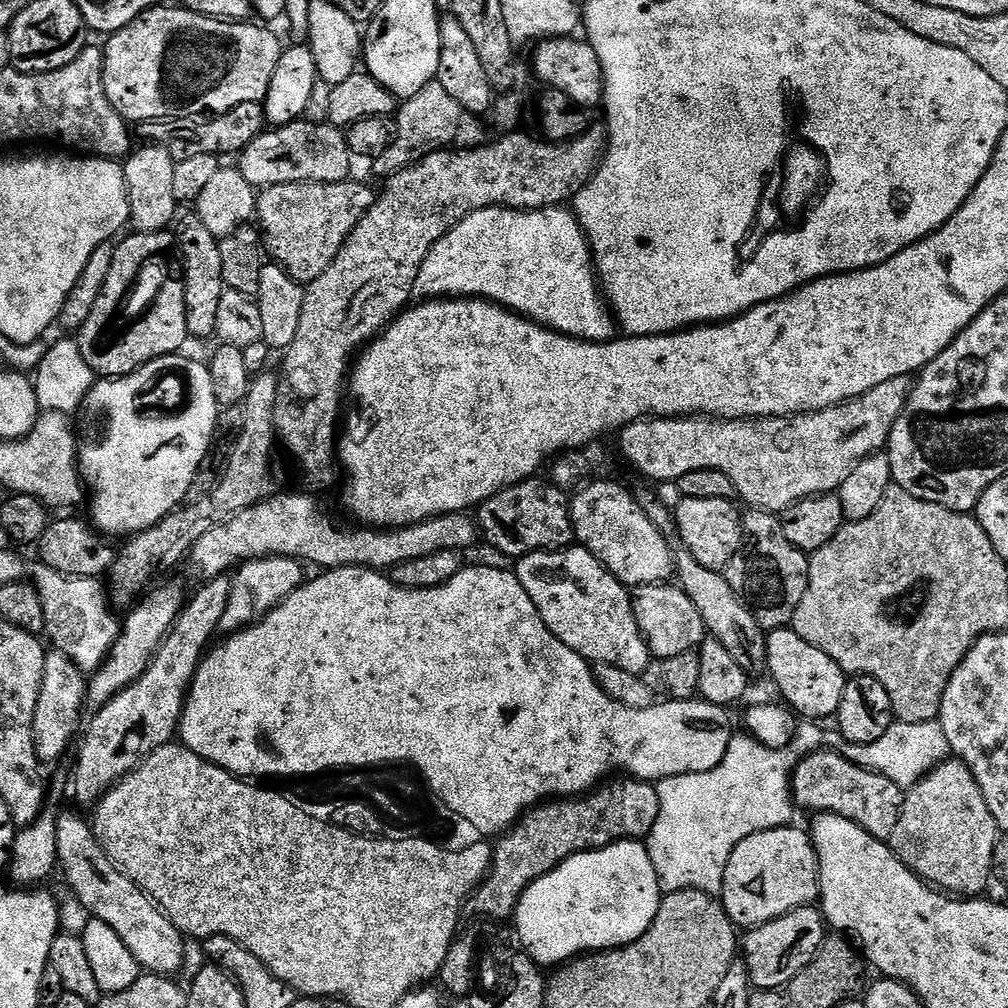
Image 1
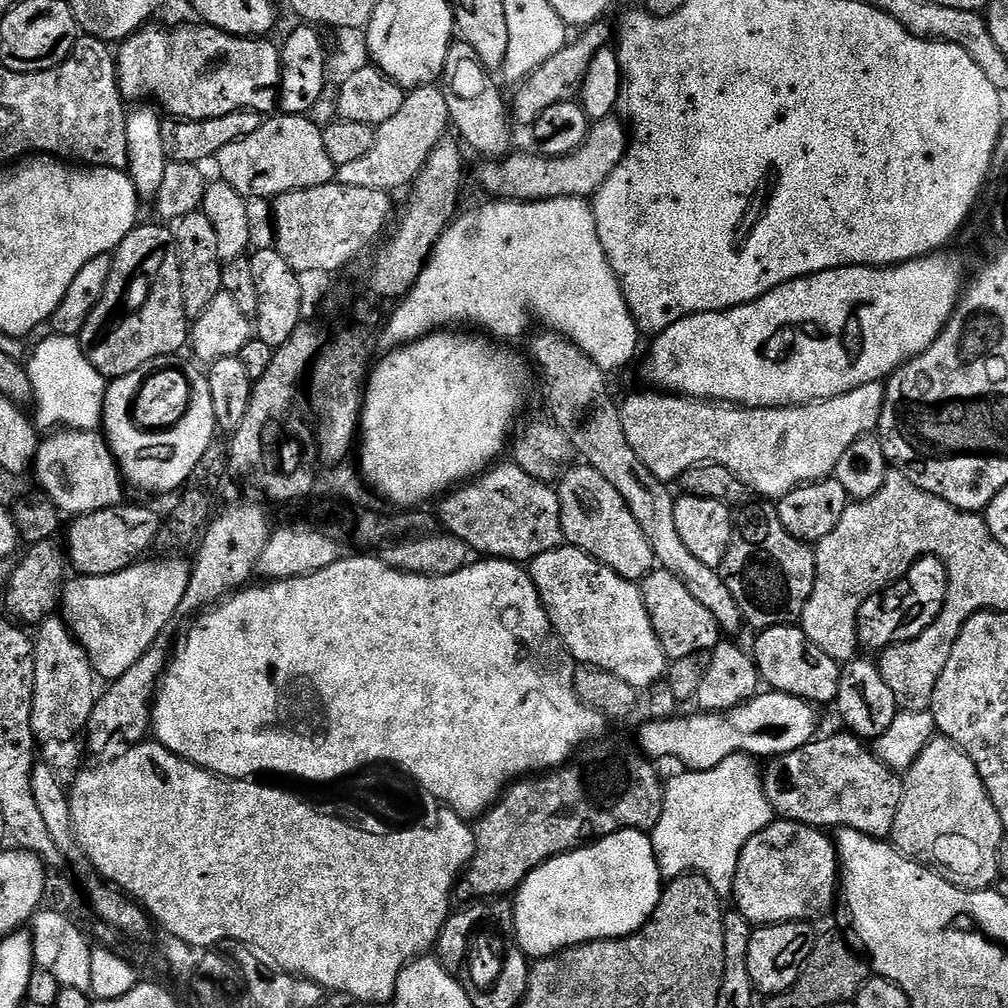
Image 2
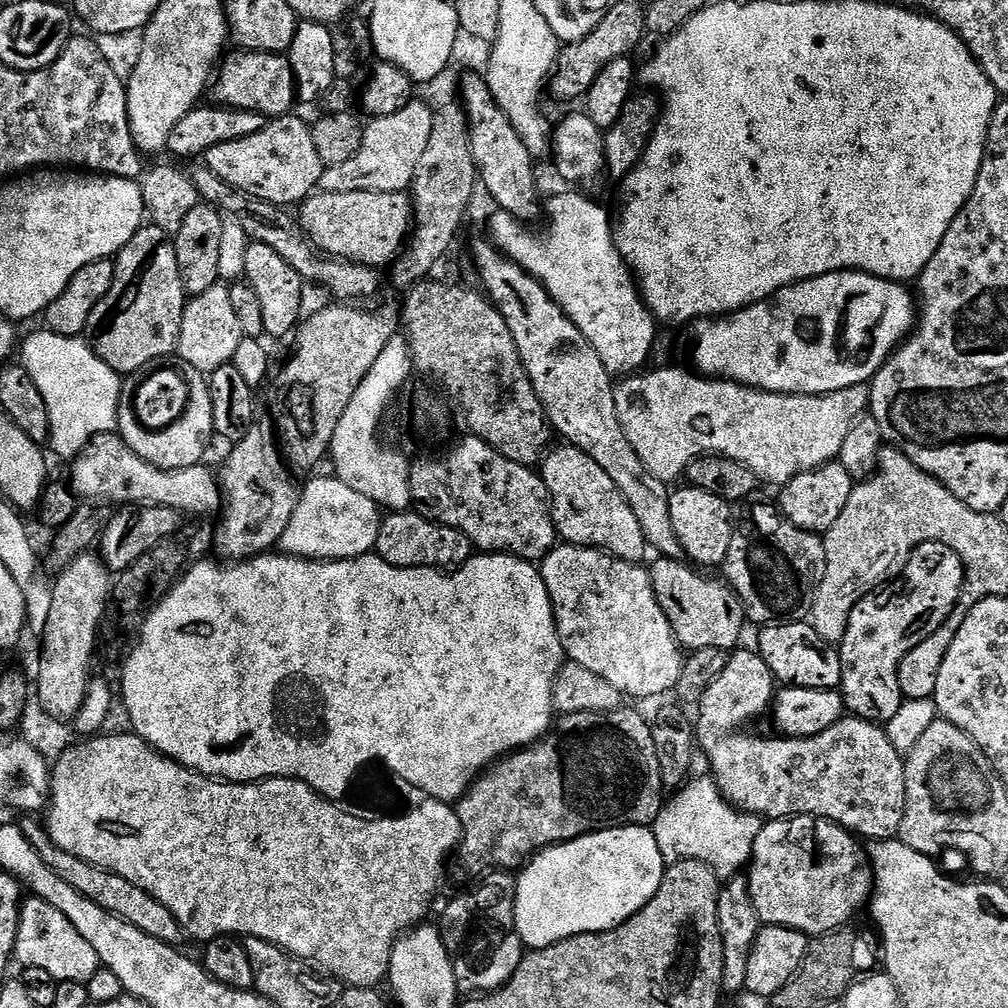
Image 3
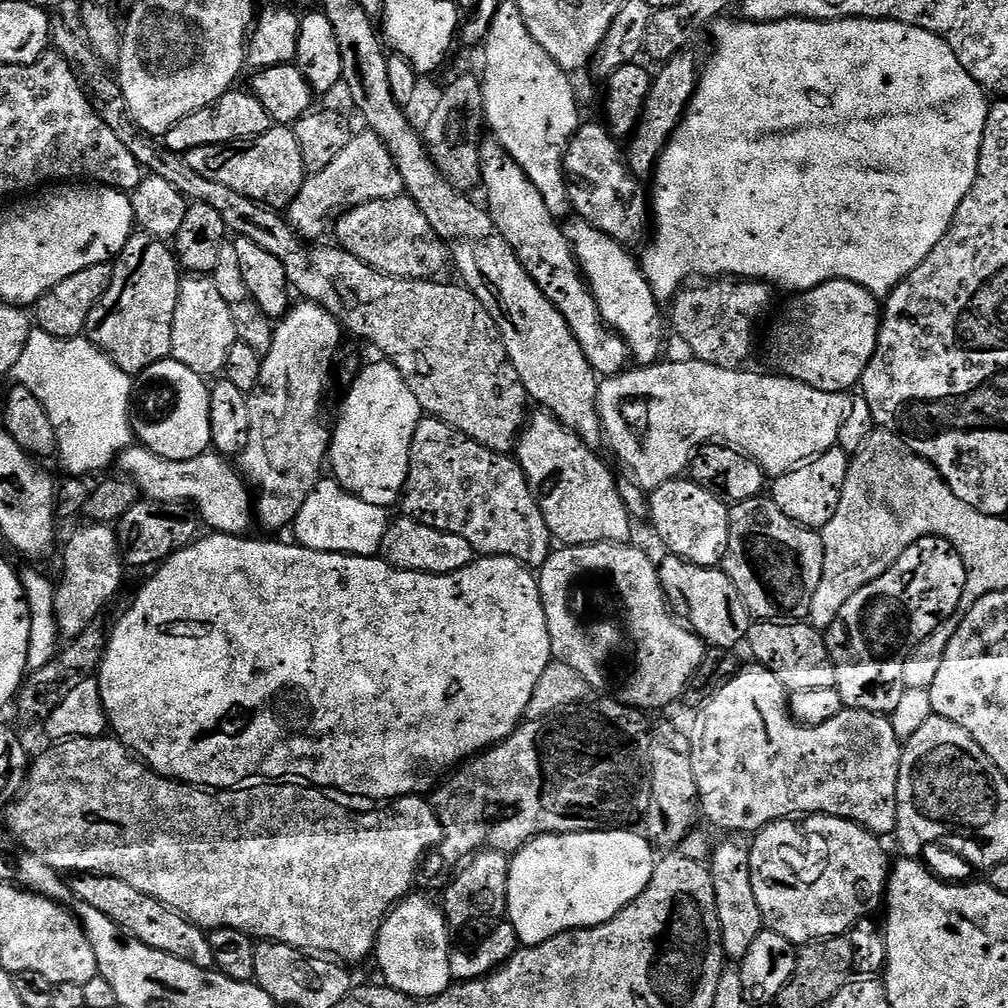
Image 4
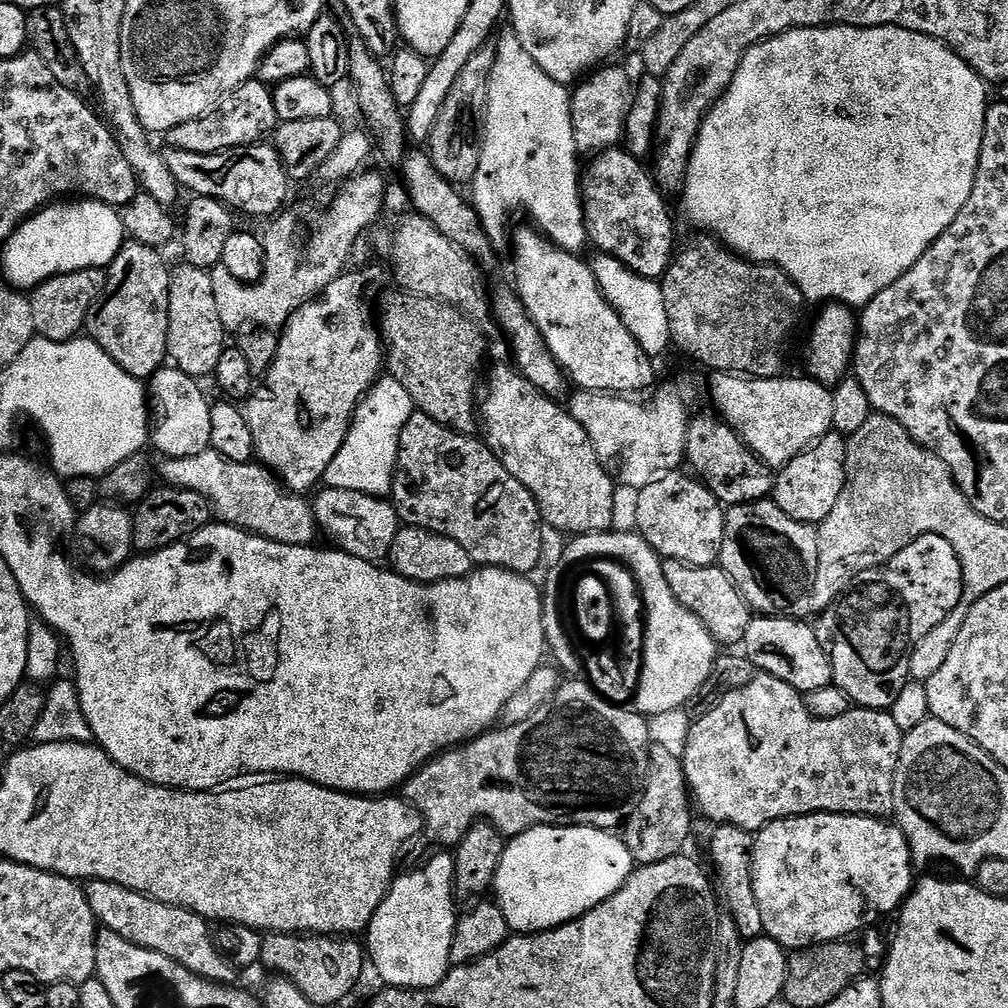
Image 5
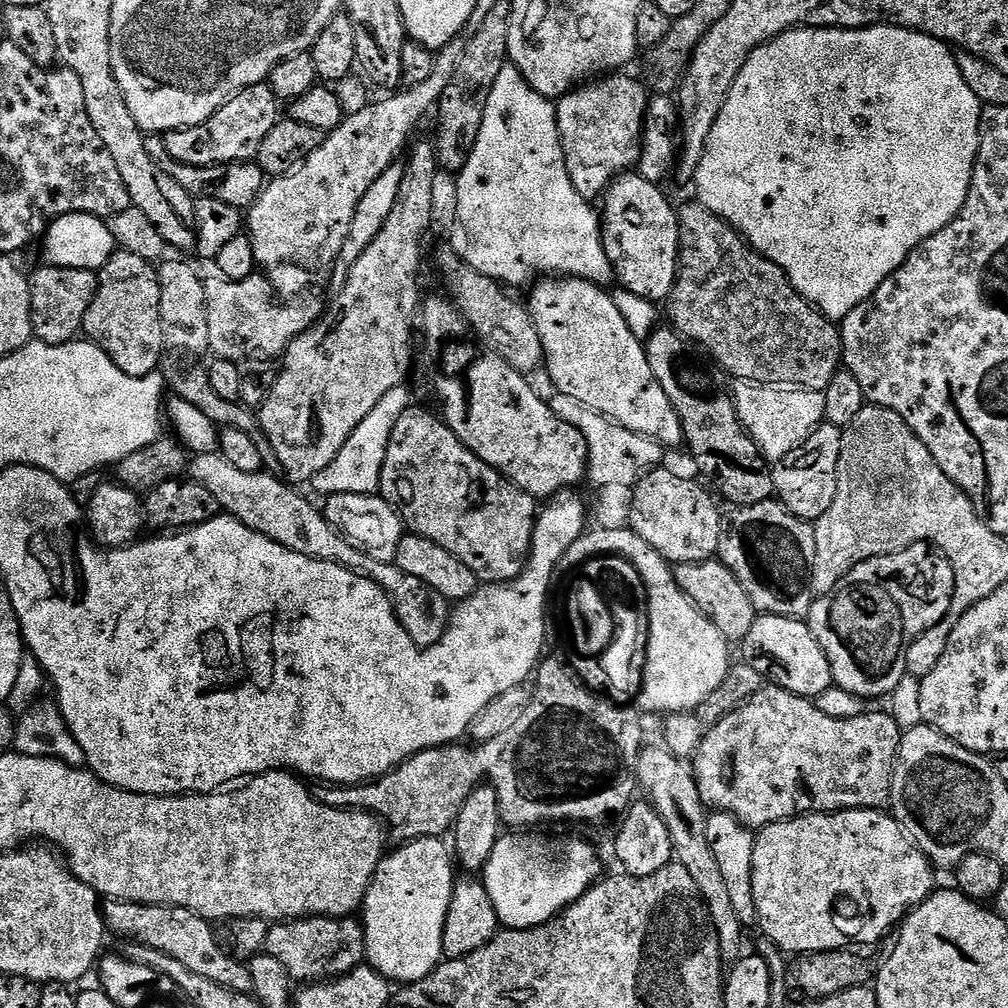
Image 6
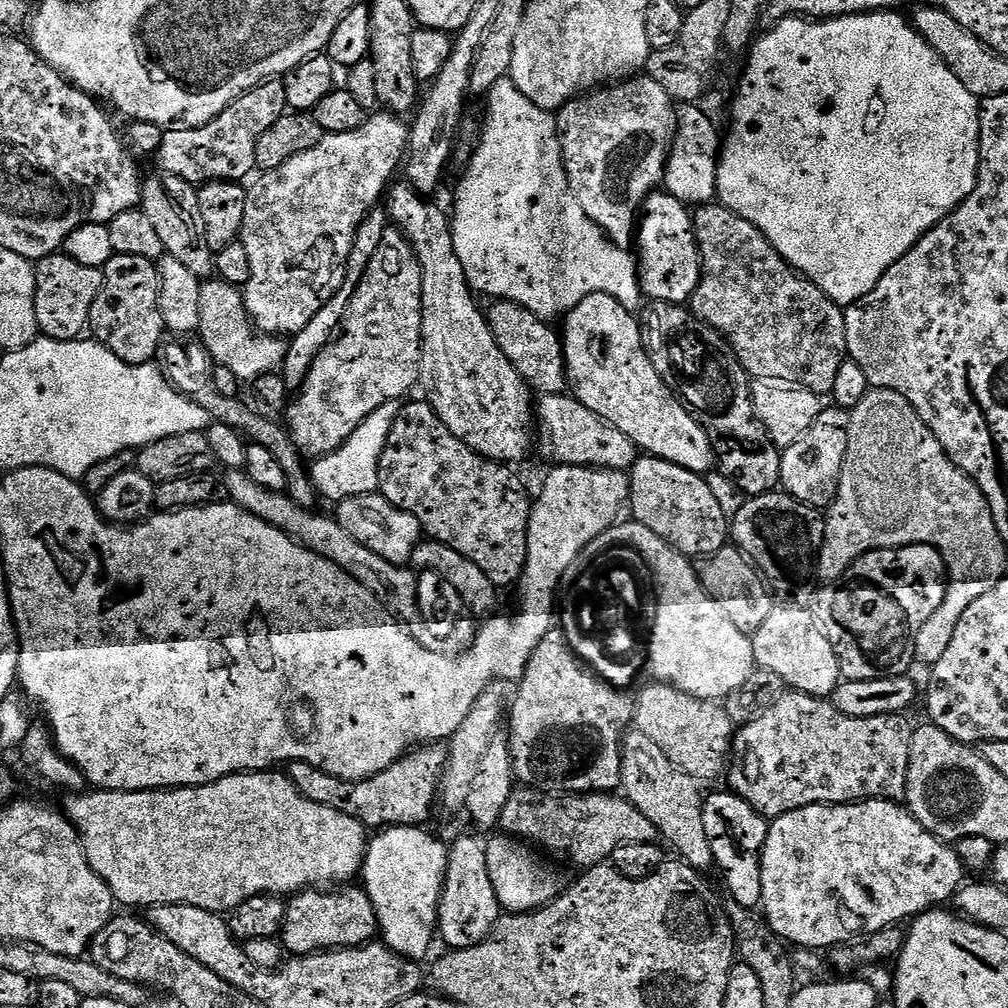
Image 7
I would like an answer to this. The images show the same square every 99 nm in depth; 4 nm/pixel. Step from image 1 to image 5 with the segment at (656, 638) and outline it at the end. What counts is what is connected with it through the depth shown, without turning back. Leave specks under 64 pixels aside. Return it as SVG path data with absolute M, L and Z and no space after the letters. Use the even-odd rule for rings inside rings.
M664 560L664 573L666 582L670 582L670 590L674 590L674 598L678 598L678 602L682 602L690 614L704 623L717 645L736 646L743 641L748 624L754 616L738 586L734 586L732 579L720 567L703 568L684 564L681 560Z

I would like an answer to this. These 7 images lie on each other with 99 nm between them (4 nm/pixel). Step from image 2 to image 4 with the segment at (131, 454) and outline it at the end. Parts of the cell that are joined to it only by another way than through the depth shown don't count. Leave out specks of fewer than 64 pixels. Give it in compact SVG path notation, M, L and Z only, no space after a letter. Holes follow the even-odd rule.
M171 358L154 362L154 366L150 366L144 373L152 376L152 380L176 380L176 392L180 392L180 408L176 408L176 416L172 416L172 420L164 420L164 424L144 424L144 420L132 420L135 439L162 458L189 460L205 455L210 448L208 431L210 388L205 377L194 374L194 370L182 366L182 362Z

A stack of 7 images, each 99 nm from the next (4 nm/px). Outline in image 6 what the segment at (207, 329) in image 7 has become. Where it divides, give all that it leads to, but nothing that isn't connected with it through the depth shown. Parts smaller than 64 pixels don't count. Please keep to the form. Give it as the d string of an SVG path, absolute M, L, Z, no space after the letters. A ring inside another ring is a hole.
M216 274L214 278L205 279L204 289L208 299L208 321L210 322L209 345L213 349L217 348L219 355L224 358L231 358L237 362L245 358L252 358L259 354L264 358L276 358L288 351L288 348L307 328L313 327L324 315L326 311L326 300L314 294L307 292L300 298L300 305L297 308L287 308L284 303L278 299L275 288L267 275L253 274L244 280L225 280L223 276Z

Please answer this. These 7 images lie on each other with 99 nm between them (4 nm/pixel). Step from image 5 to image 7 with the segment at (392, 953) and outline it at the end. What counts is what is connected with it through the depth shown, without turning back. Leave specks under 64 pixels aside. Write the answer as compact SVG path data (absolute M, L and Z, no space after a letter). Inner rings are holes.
M403 829L404 848L396 844L369 843L362 869L362 887L374 906L384 947L417 962L423 961L423 956L431 950L432 936L434 940L438 932L436 915L448 869L449 845L424 831L428 830Z

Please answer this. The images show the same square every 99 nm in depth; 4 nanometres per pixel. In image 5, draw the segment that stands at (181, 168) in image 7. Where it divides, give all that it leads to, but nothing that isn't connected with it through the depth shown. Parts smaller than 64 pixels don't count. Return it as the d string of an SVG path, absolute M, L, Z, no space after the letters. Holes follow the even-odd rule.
M247 80L241 88L234 89L229 96L224 97L207 116L200 116L190 122L182 122L174 126L166 133L167 147L178 150L193 151L194 154L210 155L218 154L222 151L230 151L232 148L241 148L244 145L255 145L261 143L267 134L275 133L278 127L276 111L274 110L274 98L272 88L264 84L261 80Z

